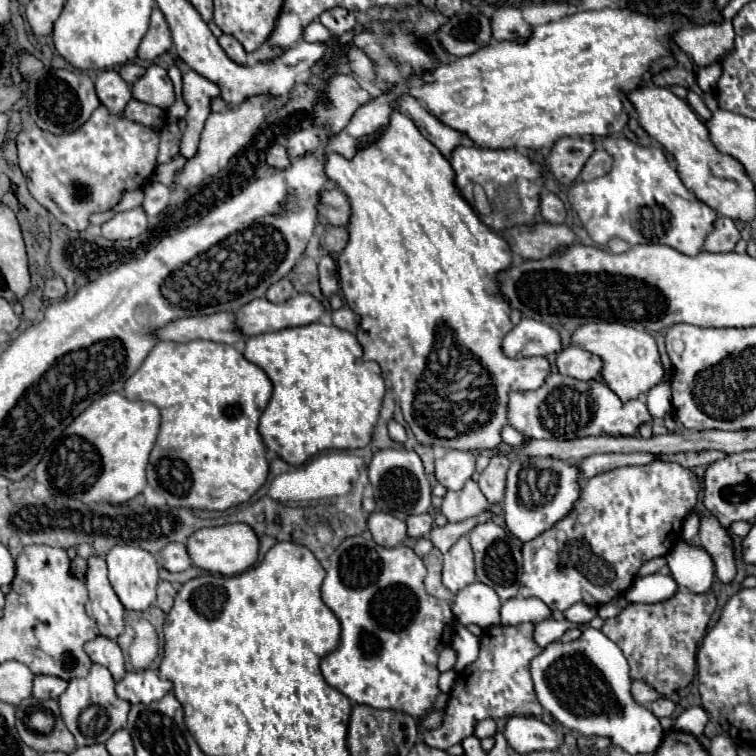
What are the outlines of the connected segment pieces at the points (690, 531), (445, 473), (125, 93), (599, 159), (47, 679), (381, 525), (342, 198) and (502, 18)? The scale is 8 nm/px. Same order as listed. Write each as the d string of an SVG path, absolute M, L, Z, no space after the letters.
M690 512L688 518L684 520L684 528L682 528L682 538L684 540L692 540L698 536L700 530L700 516L696 512Z
M450 450L436 460L436 480L448 490L460 490L472 478L476 456L472 452Z
M104 70L96 76L96 92L100 102L104 102L114 114L122 112L132 98L130 84L126 84L116 70Z
M598 148L584 164L582 180L592 180L596 178L596 174L606 174L610 168L612 168L612 156L604 148Z
M36 676L34 678L34 698L38 700L48 700L48 698L58 698L66 690L68 682L62 678L52 678L52 676Z
M384 512L370 514L368 530L370 530L374 542L384 546L384 548L400 546L408 538L406 522L402 522L398 518L392 518L392 514L384 514Z
M340 188L326 190L320 198L318 210L320 210L320 216L334 226L346 226L350 220L350 202L348 202L348 196L340 192Z
M502 6L490 18L494 40L524 40L530 34L530 24L524 22L522 12L514 6Z

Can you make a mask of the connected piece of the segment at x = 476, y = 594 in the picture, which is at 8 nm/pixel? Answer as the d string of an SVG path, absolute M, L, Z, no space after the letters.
M474 582L456 594L456 602L452 604L452 612L456 620L464 626L478 624L480 628L500 624L500 598L498 594L482 584Z

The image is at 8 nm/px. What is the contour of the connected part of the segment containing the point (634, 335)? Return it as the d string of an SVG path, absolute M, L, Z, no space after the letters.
M590 322L580 326L574 332L572 340L574 344L582 346L592 354L598 354L604 360L602 378L610 386L610 390L618 394L622 402L646 394L652 386L662 382L664 378L664 368L662 368L656 340L648 332L640 332L620 322Z

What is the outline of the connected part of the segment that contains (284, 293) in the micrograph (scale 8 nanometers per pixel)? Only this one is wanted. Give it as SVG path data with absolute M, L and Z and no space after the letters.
M282 278L282 280L278 280L276 284L272 284L272 286L268 288L266 298L268 298L270 302L284 302L284 300L288 300L292 294L294 294L294 286L290 284L288 278Z

